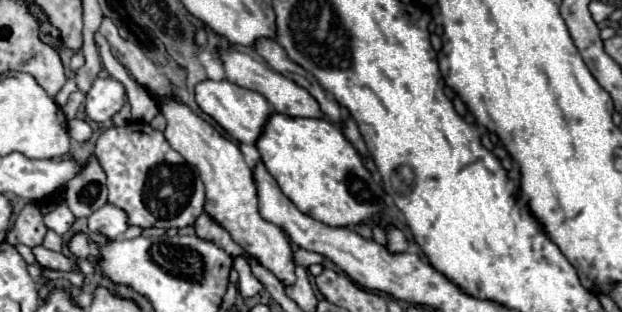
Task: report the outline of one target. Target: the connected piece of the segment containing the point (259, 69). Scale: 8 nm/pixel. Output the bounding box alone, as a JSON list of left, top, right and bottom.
[222,50,324,118]

